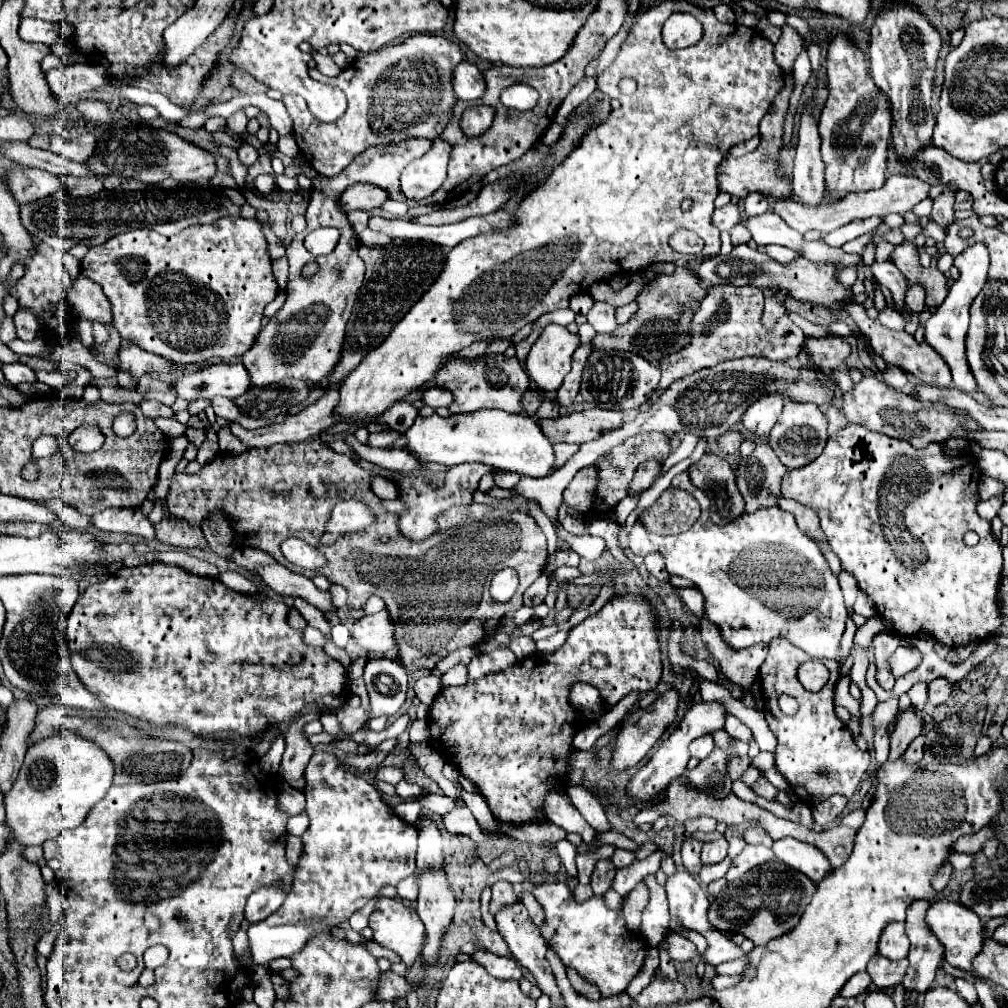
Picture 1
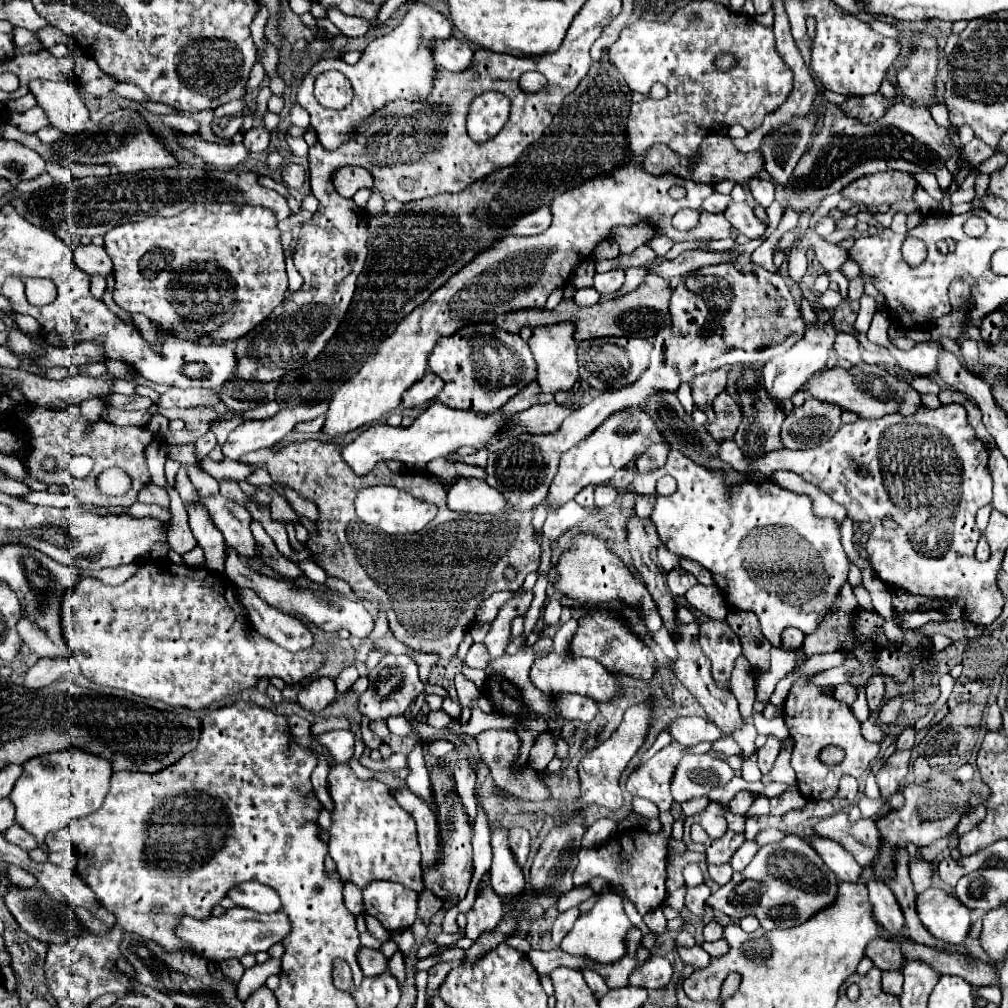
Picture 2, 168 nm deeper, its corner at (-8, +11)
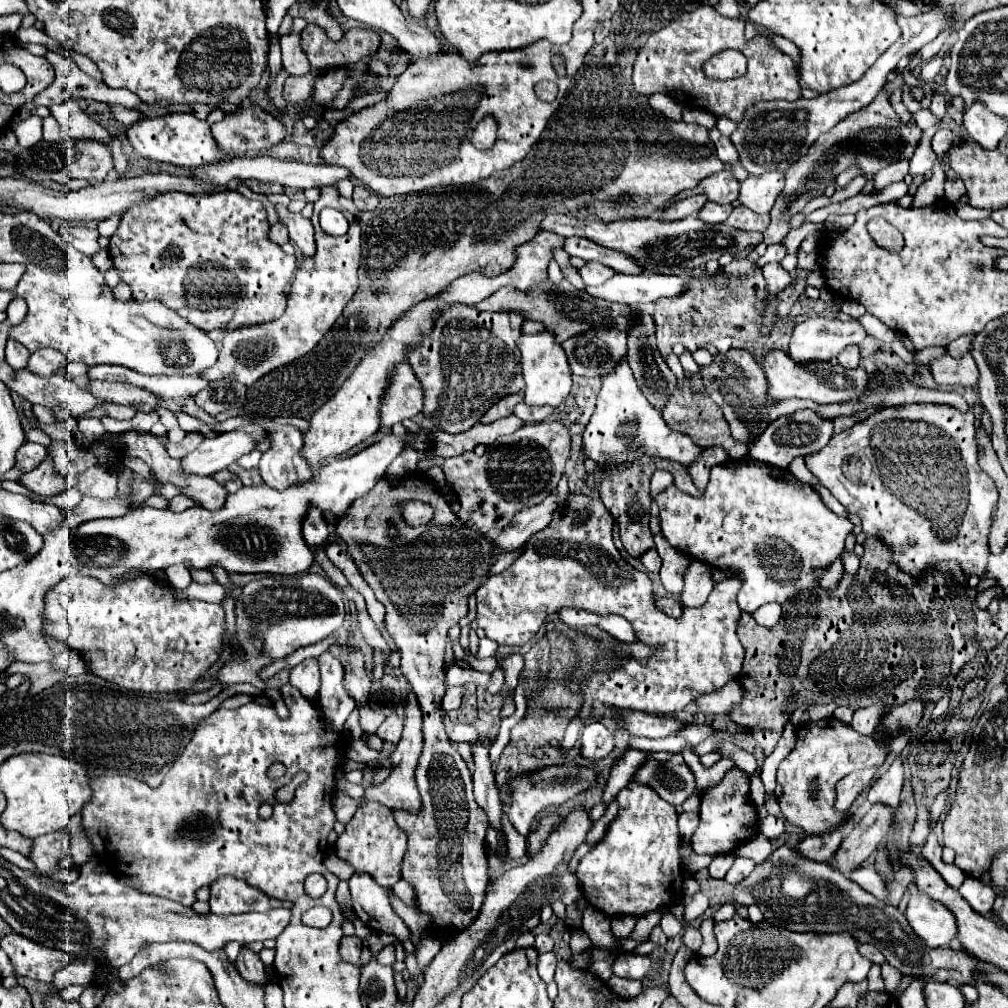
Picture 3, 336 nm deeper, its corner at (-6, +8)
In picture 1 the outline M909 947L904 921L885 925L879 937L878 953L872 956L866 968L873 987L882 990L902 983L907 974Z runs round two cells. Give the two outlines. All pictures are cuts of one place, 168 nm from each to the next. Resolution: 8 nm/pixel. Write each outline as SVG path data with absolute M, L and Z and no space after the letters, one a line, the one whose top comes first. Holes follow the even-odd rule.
M891 921L885 925L879 937L878 954L889 960L901 960L907 957L909 947L904 921Z
M874 954L867 964L867 974L872 980L872 986L882 990L902 983L908 968L907 958L889 960L881 954Z

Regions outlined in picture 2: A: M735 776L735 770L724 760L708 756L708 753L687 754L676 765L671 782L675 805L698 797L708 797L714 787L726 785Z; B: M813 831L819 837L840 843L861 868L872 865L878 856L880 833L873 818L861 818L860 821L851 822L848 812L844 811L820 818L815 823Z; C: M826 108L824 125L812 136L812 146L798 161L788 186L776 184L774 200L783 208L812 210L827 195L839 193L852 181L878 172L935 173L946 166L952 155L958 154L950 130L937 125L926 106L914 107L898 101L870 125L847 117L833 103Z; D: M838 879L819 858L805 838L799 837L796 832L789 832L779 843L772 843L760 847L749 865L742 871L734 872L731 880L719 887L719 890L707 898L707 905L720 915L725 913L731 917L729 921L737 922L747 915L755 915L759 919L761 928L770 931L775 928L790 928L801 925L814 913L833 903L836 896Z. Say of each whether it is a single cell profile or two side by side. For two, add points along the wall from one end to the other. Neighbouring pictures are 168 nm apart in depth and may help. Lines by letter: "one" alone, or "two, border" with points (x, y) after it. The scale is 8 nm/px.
A: one
B: one
C: one
D: one

